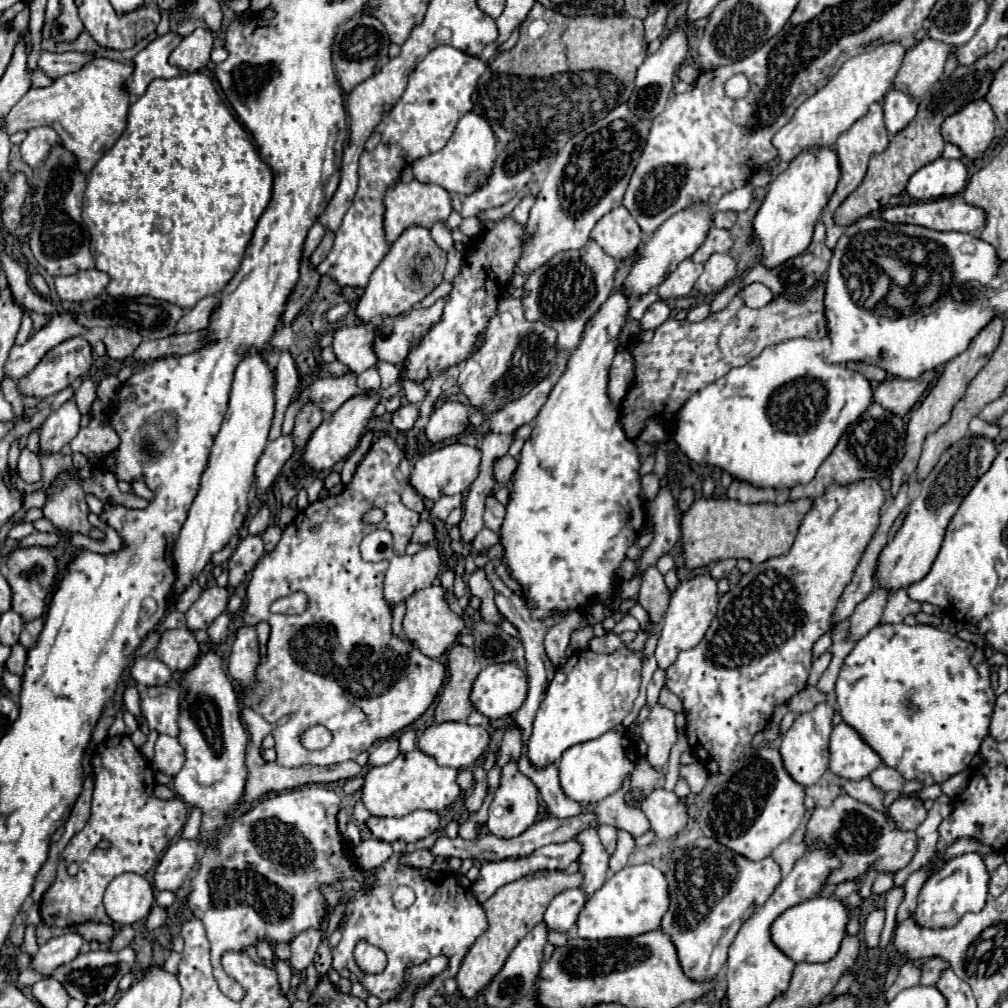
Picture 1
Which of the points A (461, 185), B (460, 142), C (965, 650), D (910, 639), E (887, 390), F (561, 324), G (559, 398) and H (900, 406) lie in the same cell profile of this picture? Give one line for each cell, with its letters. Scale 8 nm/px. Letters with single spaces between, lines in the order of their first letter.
A B
C D
E H
F
G

